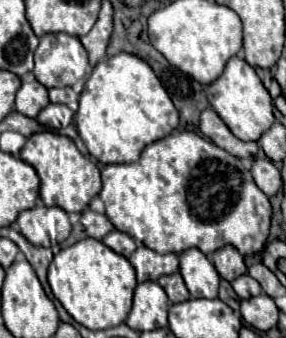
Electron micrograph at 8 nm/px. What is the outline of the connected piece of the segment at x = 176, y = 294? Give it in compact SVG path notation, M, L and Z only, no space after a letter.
M179 272L169 274L169 276L161 276L157 282L163 286L163 290L167 292L169 300L171 300L173 304L191 298L191 296L189 296L189 290L187 290L187 286L185 286L185 282L183 282L183 278L181 278Z

